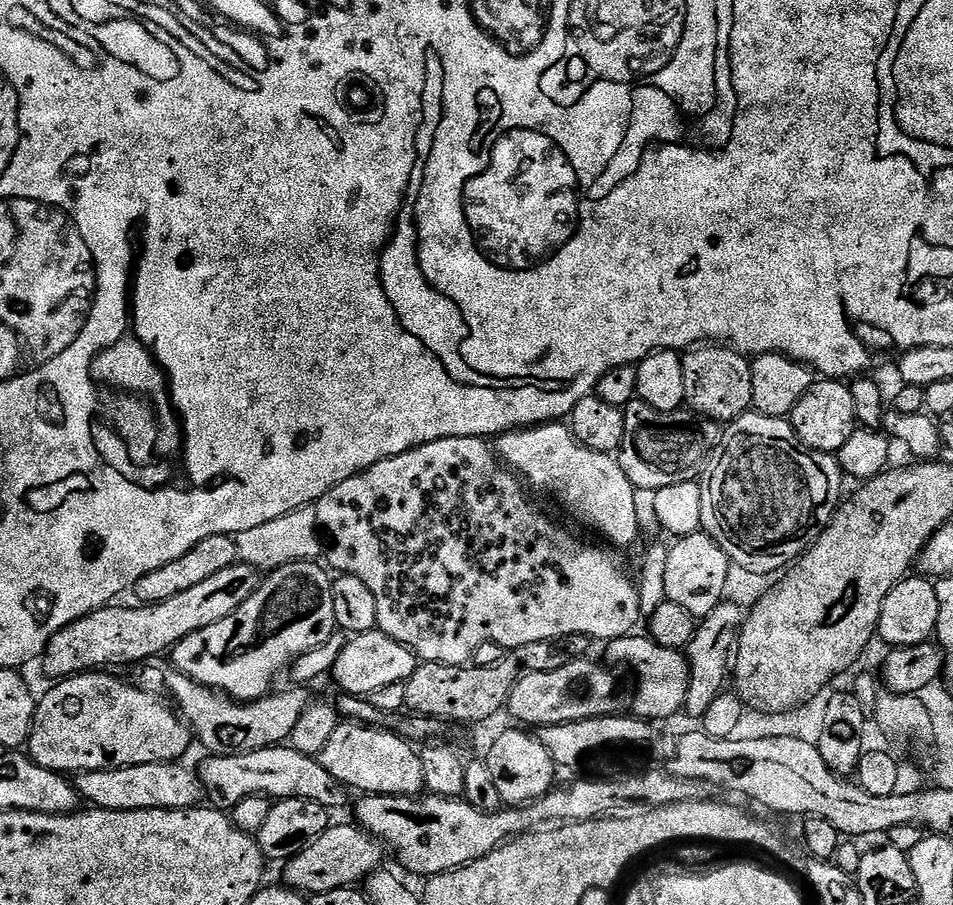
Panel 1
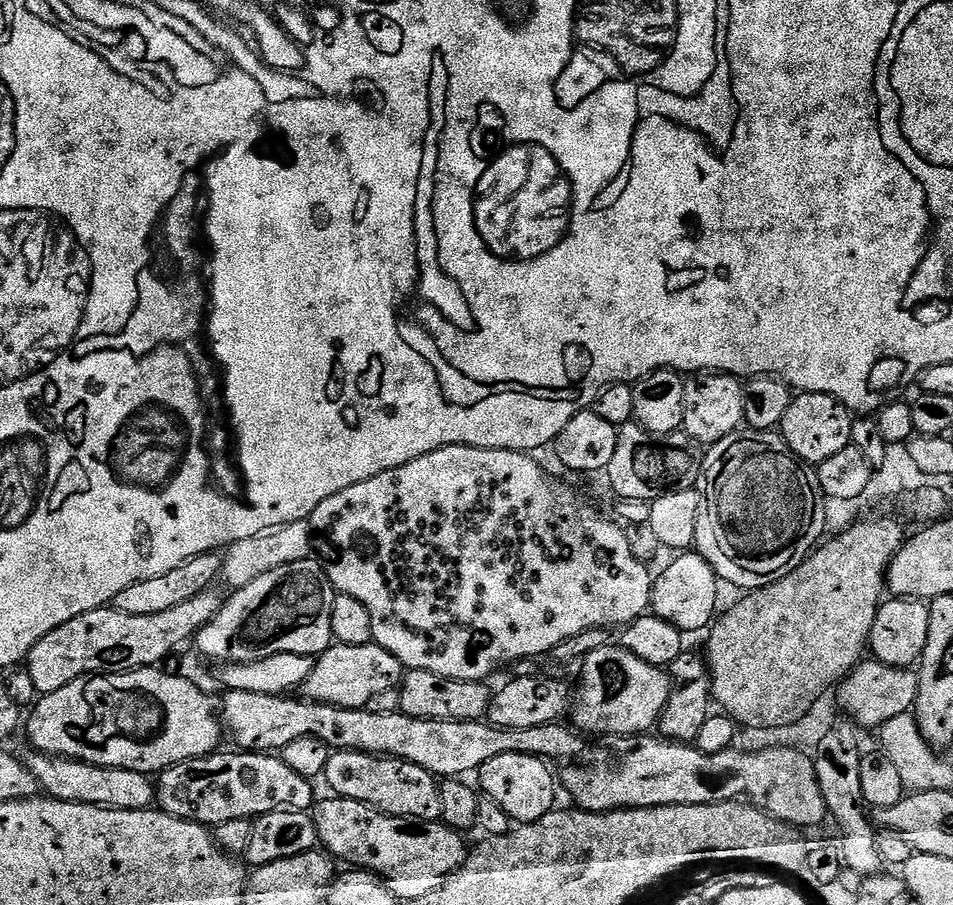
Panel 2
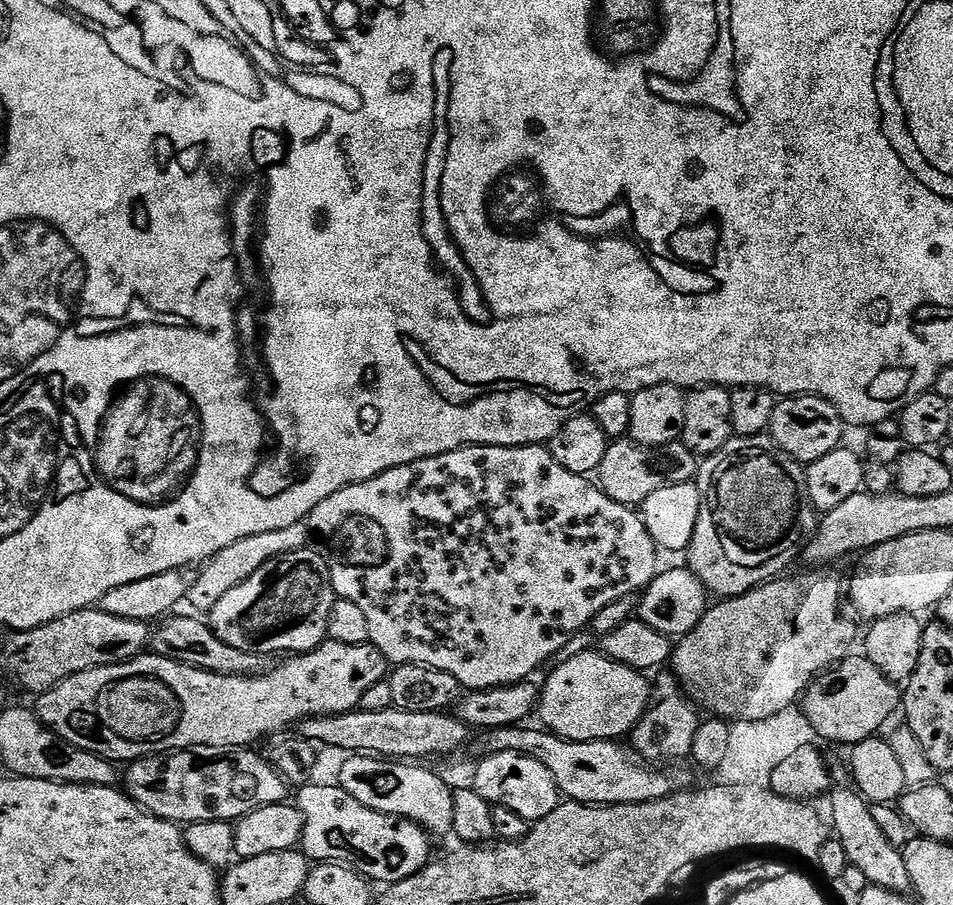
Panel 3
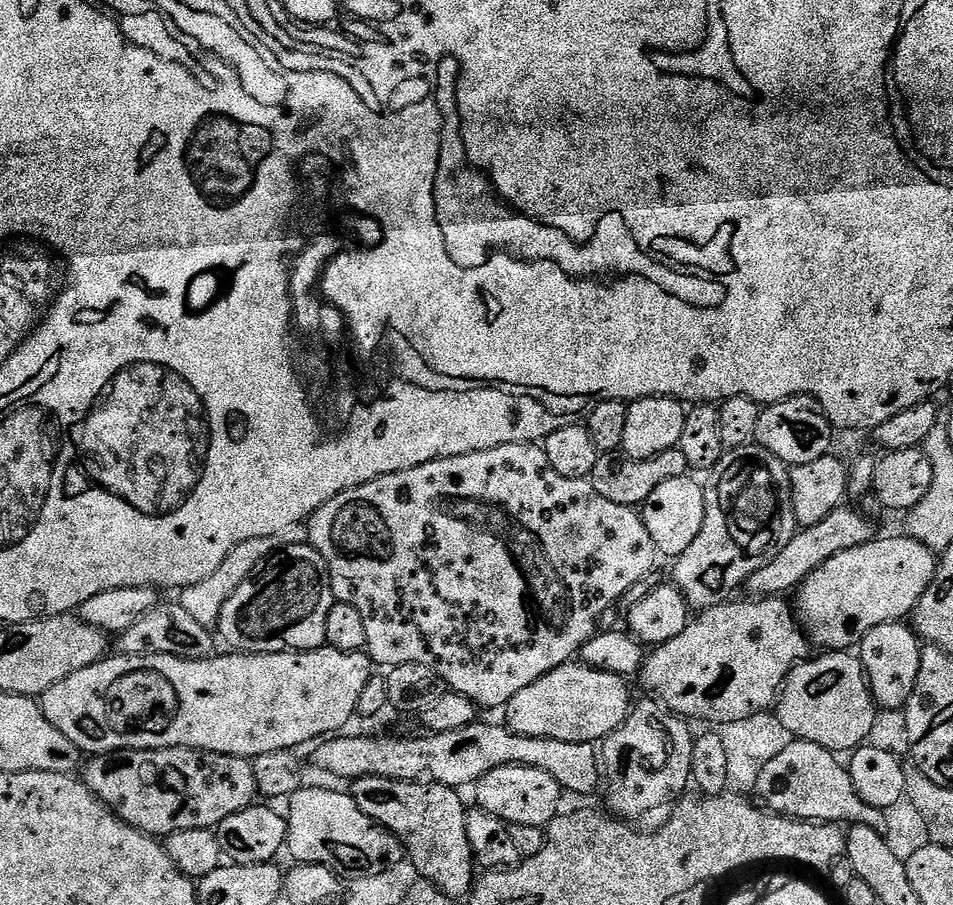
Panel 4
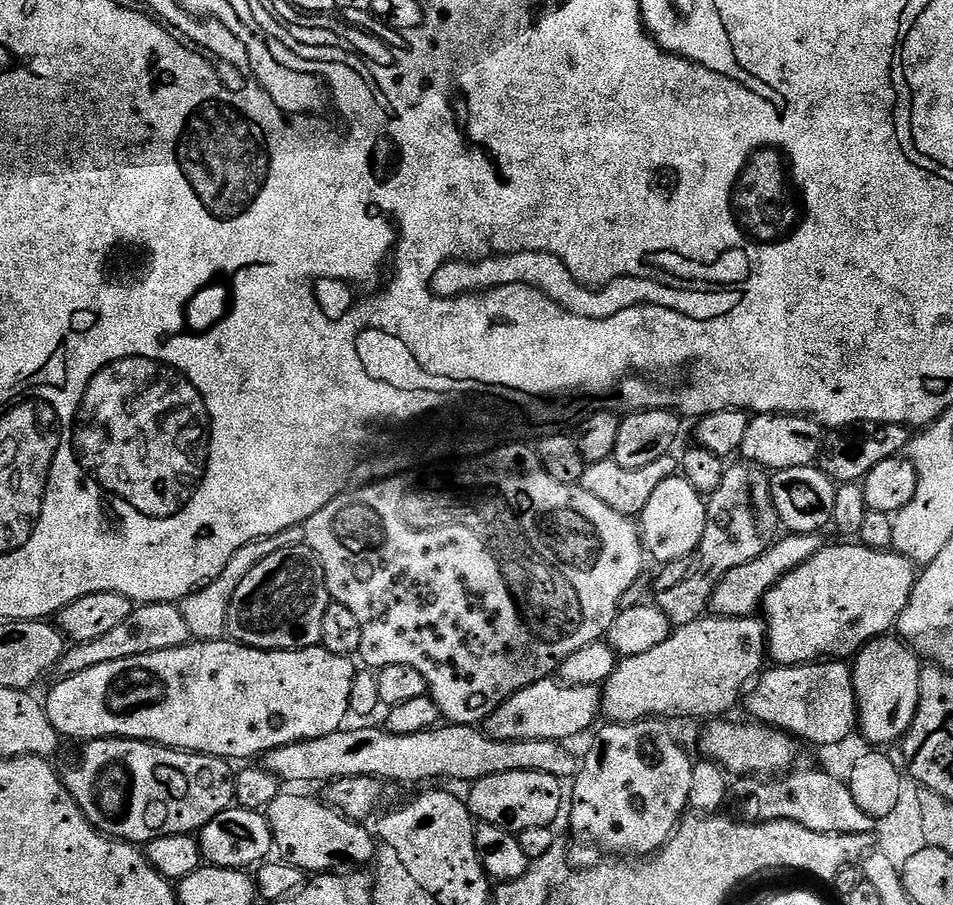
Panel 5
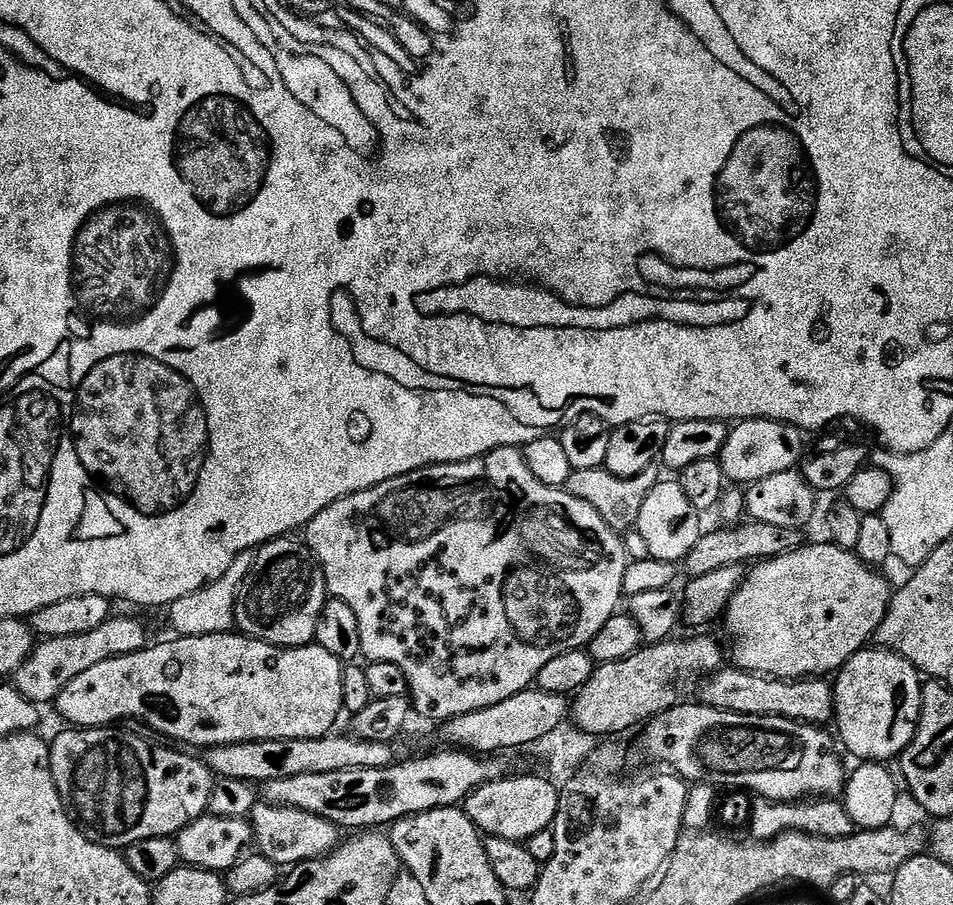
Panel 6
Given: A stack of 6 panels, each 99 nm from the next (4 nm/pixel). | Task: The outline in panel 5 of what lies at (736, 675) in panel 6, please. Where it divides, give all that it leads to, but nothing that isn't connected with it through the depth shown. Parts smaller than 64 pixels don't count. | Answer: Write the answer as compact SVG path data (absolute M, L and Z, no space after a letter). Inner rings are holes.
M840 658L814 664L769 667L751 685L746 704L747 700L748 712L752 715L749 717L753 721L775 728L800 742L840 744L858 728L852 669Z

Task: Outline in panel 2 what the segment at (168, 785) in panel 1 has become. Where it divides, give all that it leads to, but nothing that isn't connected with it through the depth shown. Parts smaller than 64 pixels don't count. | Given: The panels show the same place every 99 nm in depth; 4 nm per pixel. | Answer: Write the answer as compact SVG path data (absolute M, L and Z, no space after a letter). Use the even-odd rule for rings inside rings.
M33 751L31 755L27 757L27 766L51 799L99 804L102 808L151 808L156 800L156 784L148 781L151 779L145 773L130 768L103 768L59 754Z

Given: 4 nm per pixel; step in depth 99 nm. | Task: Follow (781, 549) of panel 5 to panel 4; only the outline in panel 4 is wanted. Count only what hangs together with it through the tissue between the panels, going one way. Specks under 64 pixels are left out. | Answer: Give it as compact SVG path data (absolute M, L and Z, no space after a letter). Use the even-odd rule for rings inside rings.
M841 506L836 508L822 522L801 527L794 538L790 538L790 546L780 551L780 555L751 576L746 585L746 592L752 598L780 598L791 590L799 589L804 579L826 562L830 562L842 550L854 550L854 546L862 546L874 538L873 521L864 512L855 507Z

